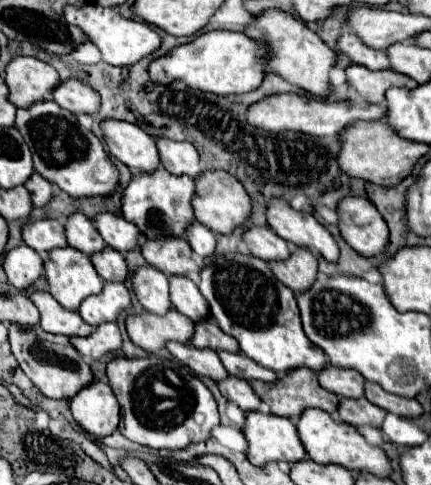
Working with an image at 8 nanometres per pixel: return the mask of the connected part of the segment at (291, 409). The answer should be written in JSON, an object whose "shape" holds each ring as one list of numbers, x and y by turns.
{"shape":[[298,368,298,370,292,370,288,374,282,374,276,384,250,380,250,386,256,390,256,394,262,398,262,402,266,402,270,406,272,414,284,416,284,418,298,418,306,408,320,408,328,414,336,414,338,404,340,404,336,394,332,394,320,386,318,376,310,368]]}

